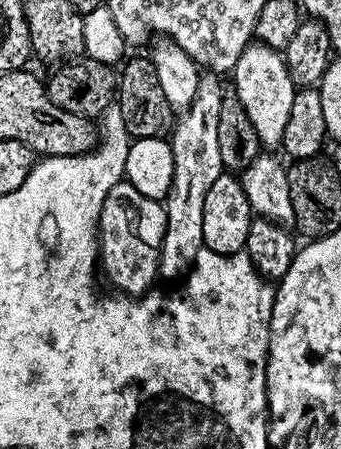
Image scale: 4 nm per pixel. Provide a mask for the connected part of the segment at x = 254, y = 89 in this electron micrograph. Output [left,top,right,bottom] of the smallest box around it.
[232,42,296,149]

